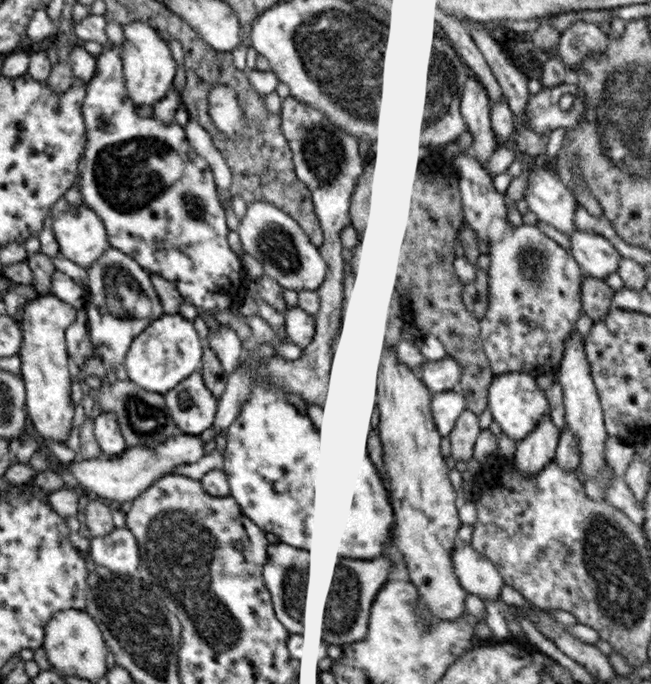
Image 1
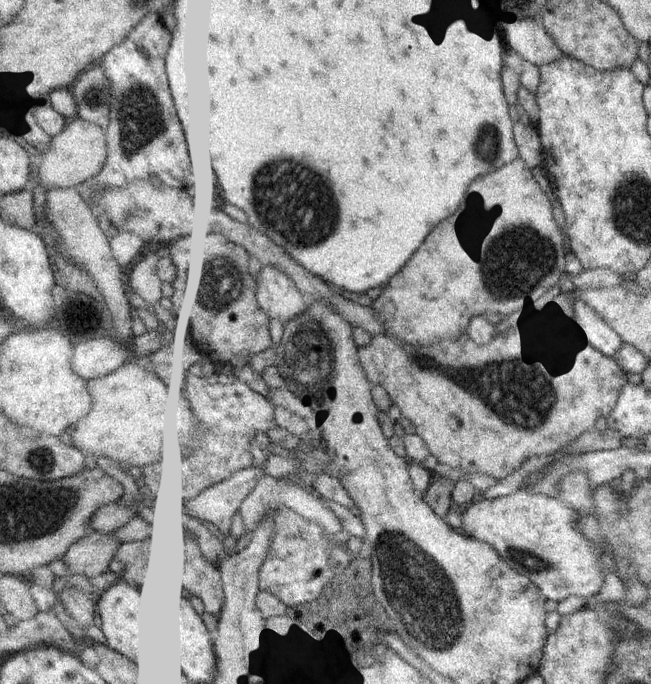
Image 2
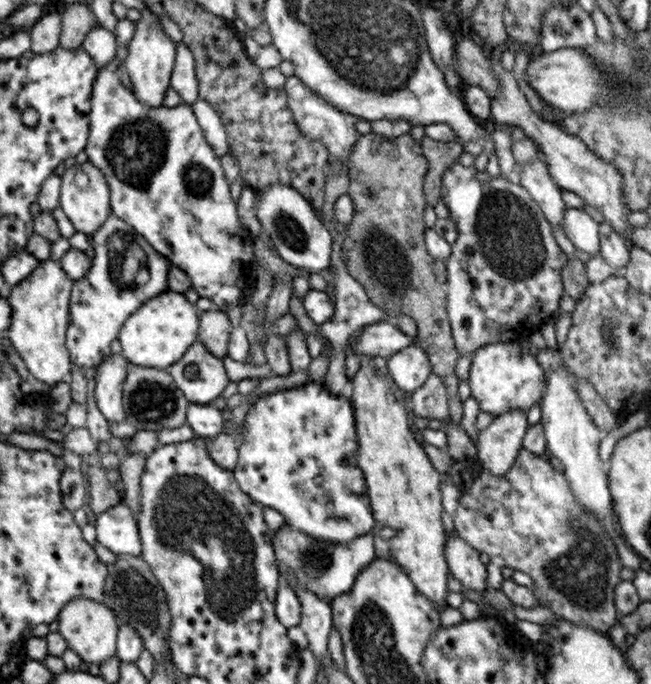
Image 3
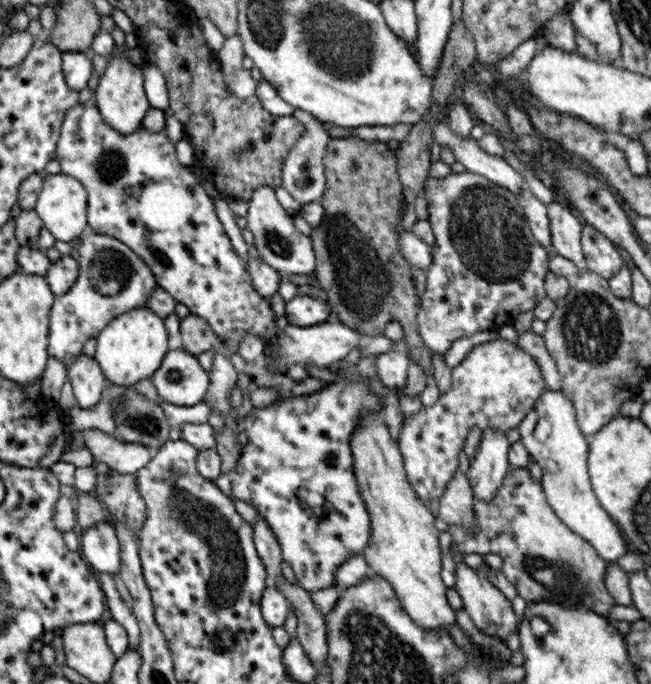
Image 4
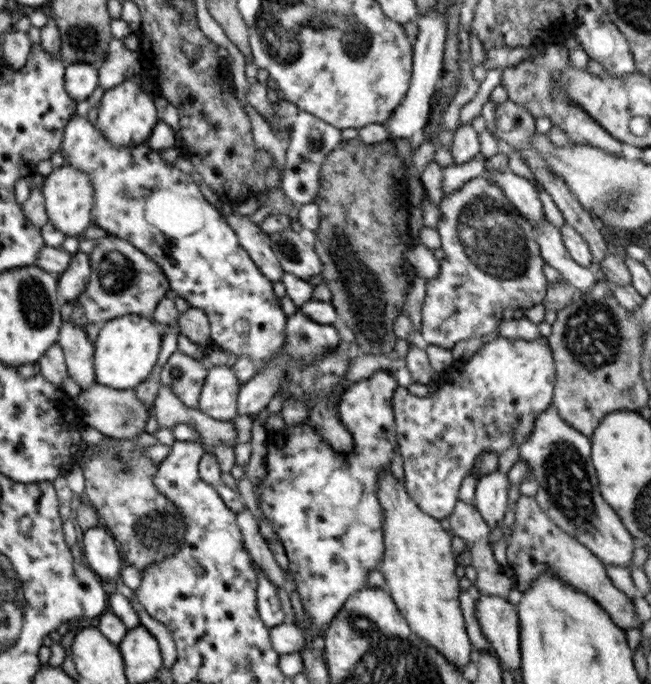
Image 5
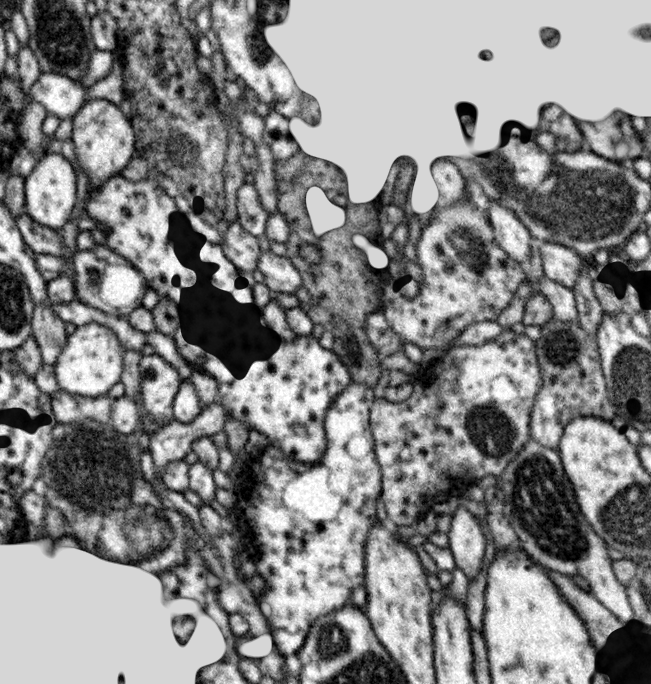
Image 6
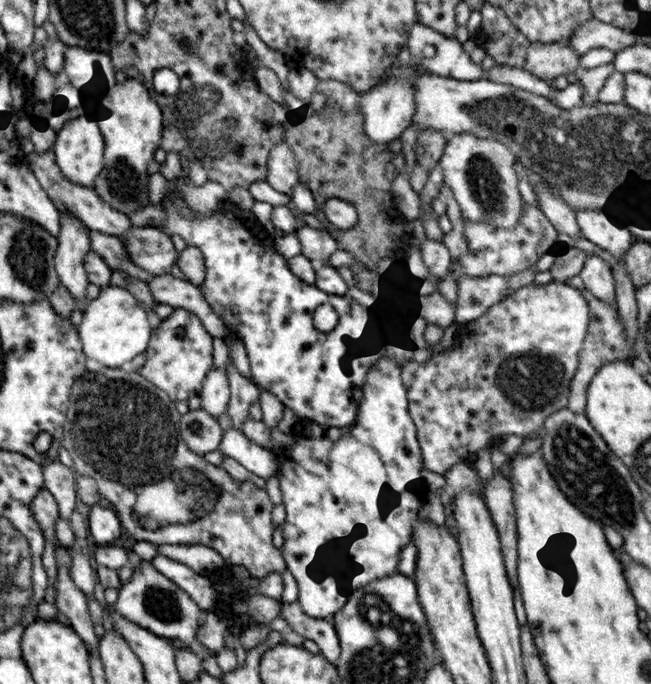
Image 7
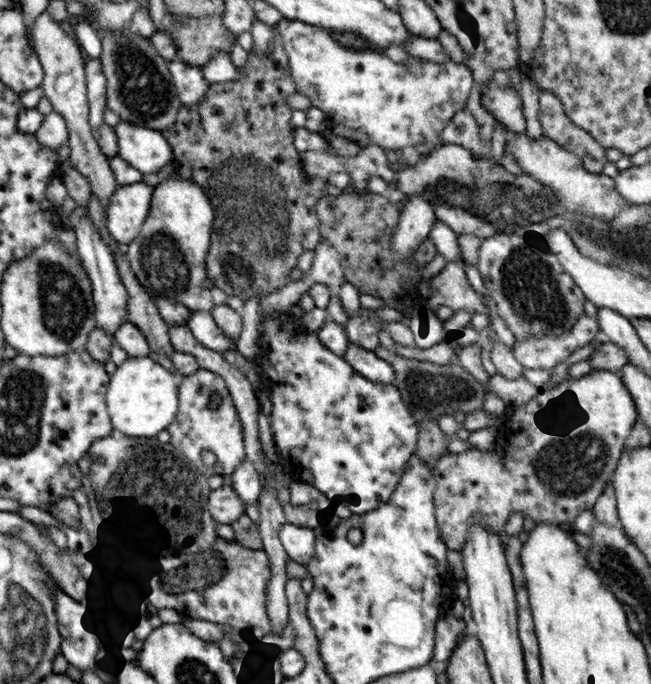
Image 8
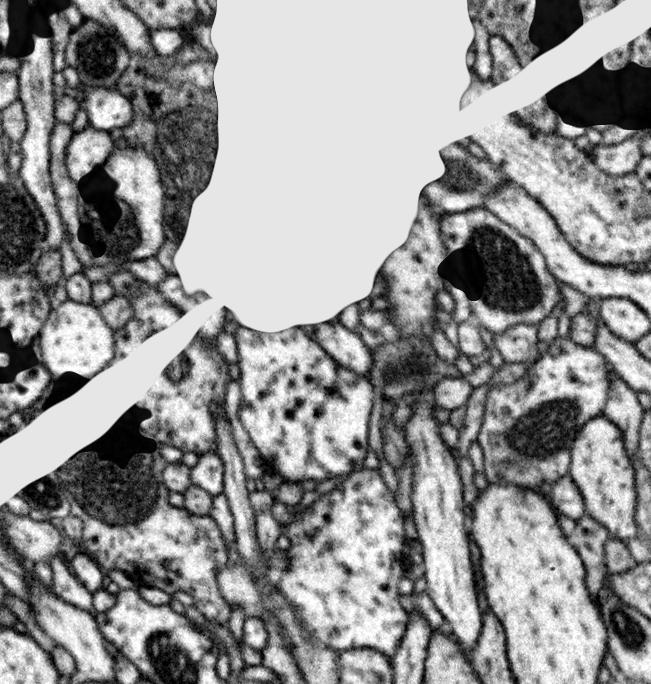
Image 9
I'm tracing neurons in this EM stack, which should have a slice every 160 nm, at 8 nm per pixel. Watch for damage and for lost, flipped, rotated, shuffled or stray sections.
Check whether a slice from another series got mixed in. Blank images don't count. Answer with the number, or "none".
2

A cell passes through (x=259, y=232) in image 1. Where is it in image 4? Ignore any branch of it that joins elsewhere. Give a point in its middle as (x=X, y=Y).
(x=290, y=252)

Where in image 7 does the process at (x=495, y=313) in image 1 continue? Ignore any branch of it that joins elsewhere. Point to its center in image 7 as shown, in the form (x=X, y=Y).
(x=491, y=251)

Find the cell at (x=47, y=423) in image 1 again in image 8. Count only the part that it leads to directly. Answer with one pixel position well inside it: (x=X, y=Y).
(x=47, y=307)

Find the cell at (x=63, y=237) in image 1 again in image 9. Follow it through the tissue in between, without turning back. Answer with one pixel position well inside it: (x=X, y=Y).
(x=89, y=149)

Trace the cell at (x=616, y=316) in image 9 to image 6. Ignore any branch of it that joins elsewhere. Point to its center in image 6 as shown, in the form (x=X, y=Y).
(x=560, y=264)

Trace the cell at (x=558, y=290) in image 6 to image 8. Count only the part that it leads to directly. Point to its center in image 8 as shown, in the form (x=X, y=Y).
(x=644, y=391)

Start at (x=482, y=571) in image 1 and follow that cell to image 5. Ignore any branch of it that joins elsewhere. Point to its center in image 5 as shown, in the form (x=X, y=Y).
(x=499, y=617)

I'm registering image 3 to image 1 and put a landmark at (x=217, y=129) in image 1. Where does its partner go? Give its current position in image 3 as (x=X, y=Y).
(x=218, y=99)

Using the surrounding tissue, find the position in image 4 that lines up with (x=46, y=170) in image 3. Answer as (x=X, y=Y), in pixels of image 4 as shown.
(x=18, y=182)

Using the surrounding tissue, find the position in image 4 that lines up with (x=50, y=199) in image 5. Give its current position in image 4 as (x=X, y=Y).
(x=50, y=199)

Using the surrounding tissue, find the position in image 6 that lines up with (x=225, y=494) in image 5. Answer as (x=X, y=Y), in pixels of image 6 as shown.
(x=195, y=499)

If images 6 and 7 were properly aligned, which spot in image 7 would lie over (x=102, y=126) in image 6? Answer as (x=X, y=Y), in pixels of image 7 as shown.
(x=125, y=91)

